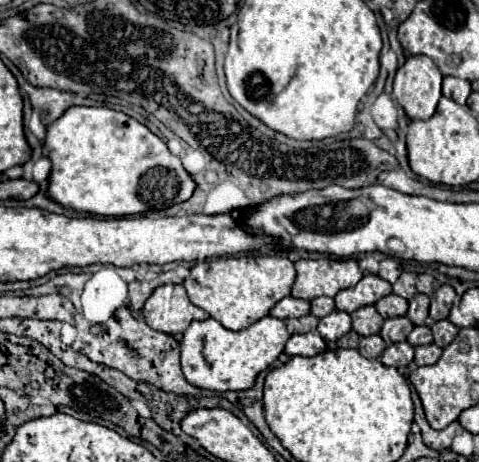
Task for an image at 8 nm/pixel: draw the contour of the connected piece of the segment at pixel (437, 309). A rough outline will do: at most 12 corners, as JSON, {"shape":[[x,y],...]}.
{"shape":[[441,285],[431,295],[429,315],[447,319],[455,299],[451,285]]}

